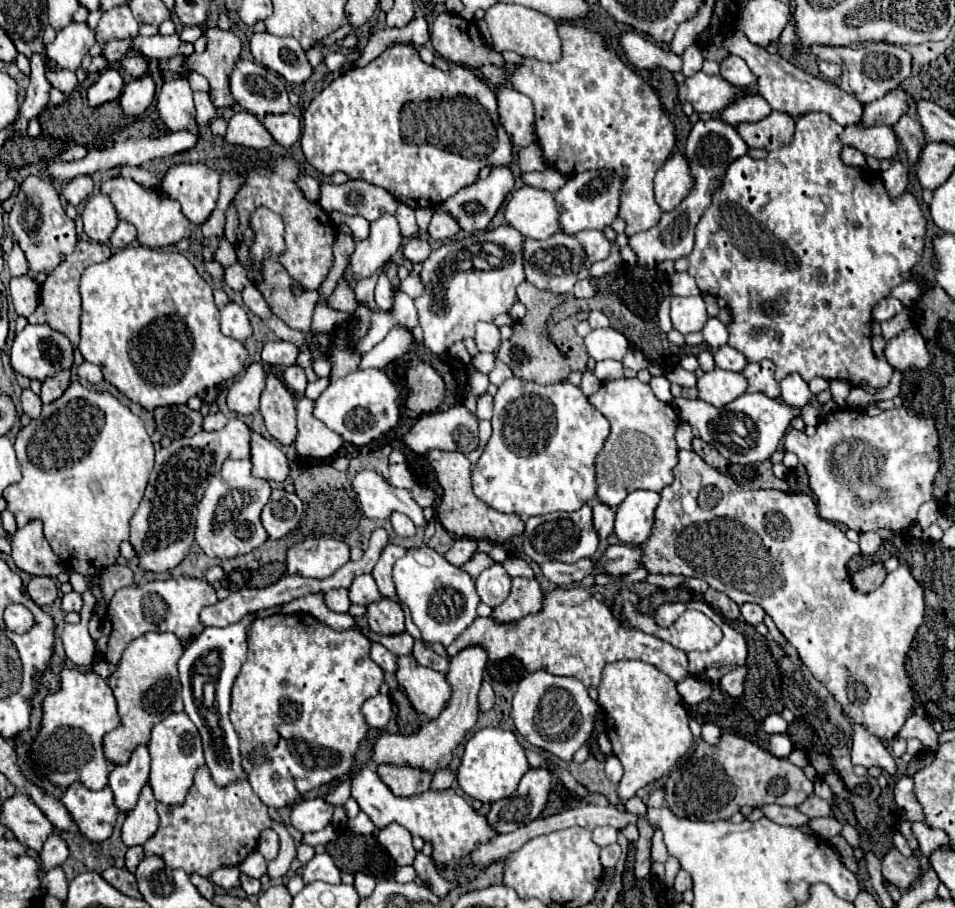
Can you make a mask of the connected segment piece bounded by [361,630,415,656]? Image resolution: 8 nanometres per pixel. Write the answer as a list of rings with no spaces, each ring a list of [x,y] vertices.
[[[361,630],[371,642],[379,642],[383,644],[385,648],[391,648],[391,652],[395,652],[397,656],[407,656],[413,652],[413,644],[415,640],[411,638],[409,632],[403,632],[399,636],[375,636],[375,632],[371,630]]]

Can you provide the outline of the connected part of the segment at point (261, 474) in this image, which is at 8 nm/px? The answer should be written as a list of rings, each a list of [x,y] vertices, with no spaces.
[[[253,432],[253,436],[255,436],[251,446],[253,476],[269,482],[285,482],[289,476],[289,464],[281,448],[271,440],[265,440],[257,432]]]

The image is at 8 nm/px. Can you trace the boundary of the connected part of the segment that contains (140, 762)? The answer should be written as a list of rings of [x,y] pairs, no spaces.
[[[141,744],[133,750],[127,764],[115,766],[115,770],[109,774],[109,786],[115,794],[115,804],[119,810],[129,812],[135,808],[139,792],[149,780],[149,762],[149,750]]]

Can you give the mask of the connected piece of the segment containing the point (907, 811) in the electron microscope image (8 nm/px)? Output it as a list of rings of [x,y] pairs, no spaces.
[[[901,776],[895,780],[895,802],[903,814],[903,818],[911,822],[925,822],[923,808],[915,798],[915,788],[913,788],[913,778]]]

